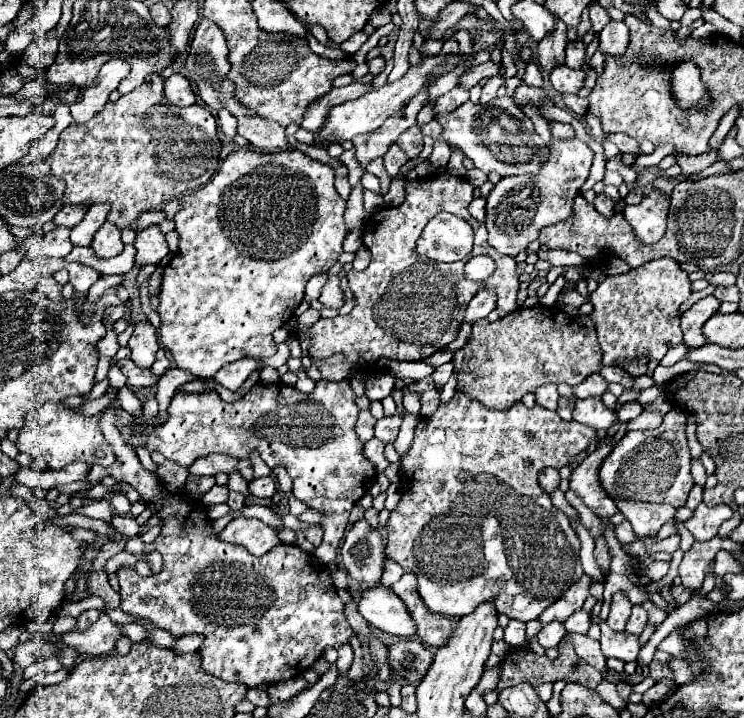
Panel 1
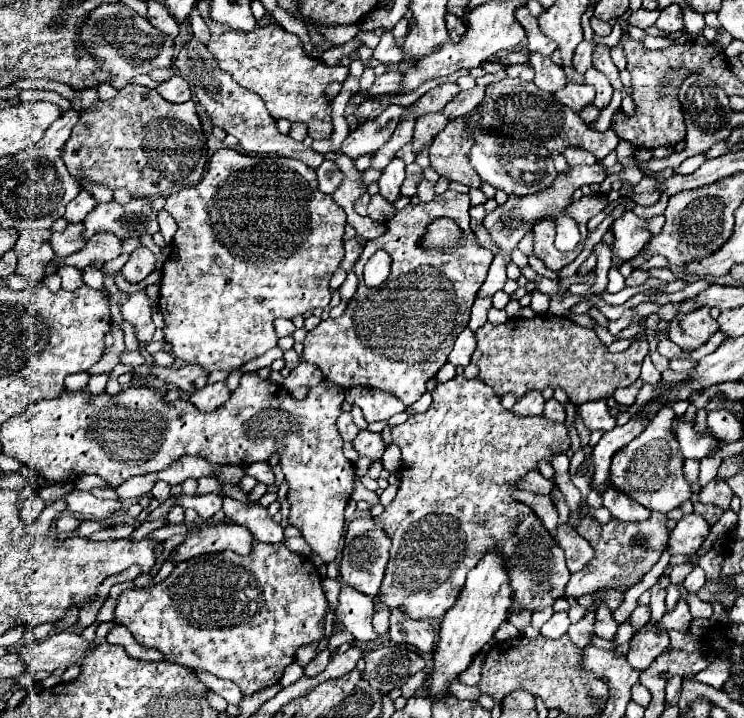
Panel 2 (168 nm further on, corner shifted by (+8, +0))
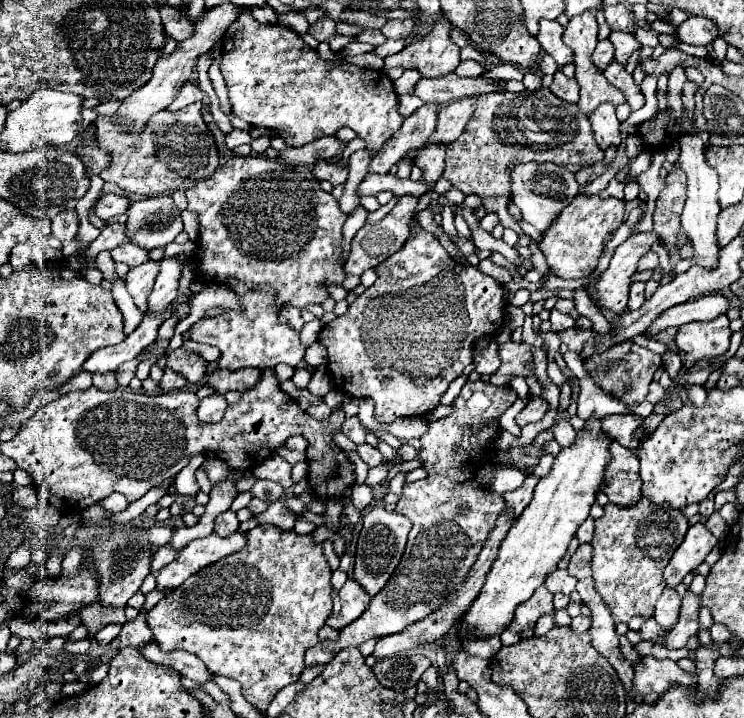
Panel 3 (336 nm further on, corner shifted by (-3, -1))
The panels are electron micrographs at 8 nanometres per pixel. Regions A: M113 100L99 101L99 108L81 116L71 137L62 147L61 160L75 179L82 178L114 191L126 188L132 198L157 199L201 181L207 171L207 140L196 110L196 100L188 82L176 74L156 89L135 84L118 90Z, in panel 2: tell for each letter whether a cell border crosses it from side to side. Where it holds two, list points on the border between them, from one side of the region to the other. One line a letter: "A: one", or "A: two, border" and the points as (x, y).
A: two, border (156, 88), (156, 91), (169, 101), (181, 102), (192, 99)

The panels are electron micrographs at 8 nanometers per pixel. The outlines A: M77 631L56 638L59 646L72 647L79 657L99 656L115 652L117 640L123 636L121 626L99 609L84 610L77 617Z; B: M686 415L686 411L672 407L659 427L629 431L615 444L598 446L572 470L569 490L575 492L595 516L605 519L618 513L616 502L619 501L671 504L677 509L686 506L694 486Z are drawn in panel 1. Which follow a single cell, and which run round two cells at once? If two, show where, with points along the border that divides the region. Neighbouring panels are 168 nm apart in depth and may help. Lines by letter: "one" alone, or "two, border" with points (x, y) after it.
A: two, border (102, 611), (93, 623), (83, 630), (77, 631)
B: two, border (615, 444), (602, 459), (597, 469), (600, 487), (615, 503)

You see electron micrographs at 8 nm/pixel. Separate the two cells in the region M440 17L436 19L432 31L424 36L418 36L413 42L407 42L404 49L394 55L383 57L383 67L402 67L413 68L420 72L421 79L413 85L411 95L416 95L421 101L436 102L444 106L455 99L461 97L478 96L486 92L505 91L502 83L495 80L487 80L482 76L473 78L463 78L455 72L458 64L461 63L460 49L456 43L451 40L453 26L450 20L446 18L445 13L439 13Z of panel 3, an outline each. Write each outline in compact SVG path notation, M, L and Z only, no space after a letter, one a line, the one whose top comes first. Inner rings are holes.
M445 13L439 14L430 33L407 42L399 53L383 57L383 67L413 68L420 72L421 77L426 78L455 72L461 63L461 47L451 40L452 23Z
M452 72L441 77L421 77L413 85L411 95L418 96L425 103L436 102L444 106L461 97L478 96L494 91L505 91L505 88L502 83L484 79L482 76L463 78Z

